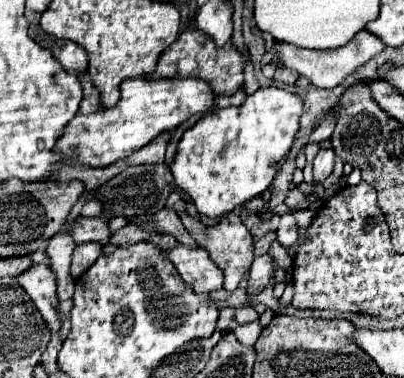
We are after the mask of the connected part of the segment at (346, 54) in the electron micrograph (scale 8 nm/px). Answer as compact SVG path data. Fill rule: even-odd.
M359 31L345 47L339 47L339 49L301 49L301 47L287 45L287 43L275 43L277 57L281 59L281 63L285 67L301 73L303 77L307 77L319 89L333 89L333 87L341 85L347 75L357 71L357 67L361 67L375 55L379 55L385 47L387 45L381 43L381 39L371 35L369 31Z

